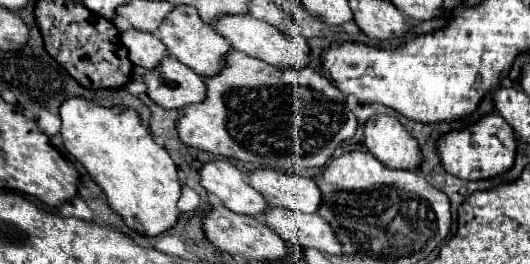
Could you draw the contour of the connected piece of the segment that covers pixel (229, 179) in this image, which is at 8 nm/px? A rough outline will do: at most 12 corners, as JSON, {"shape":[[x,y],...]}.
{"shape":[[228,160],[202,164],[200,184],[236,214],[260,216],[264,196]]}

